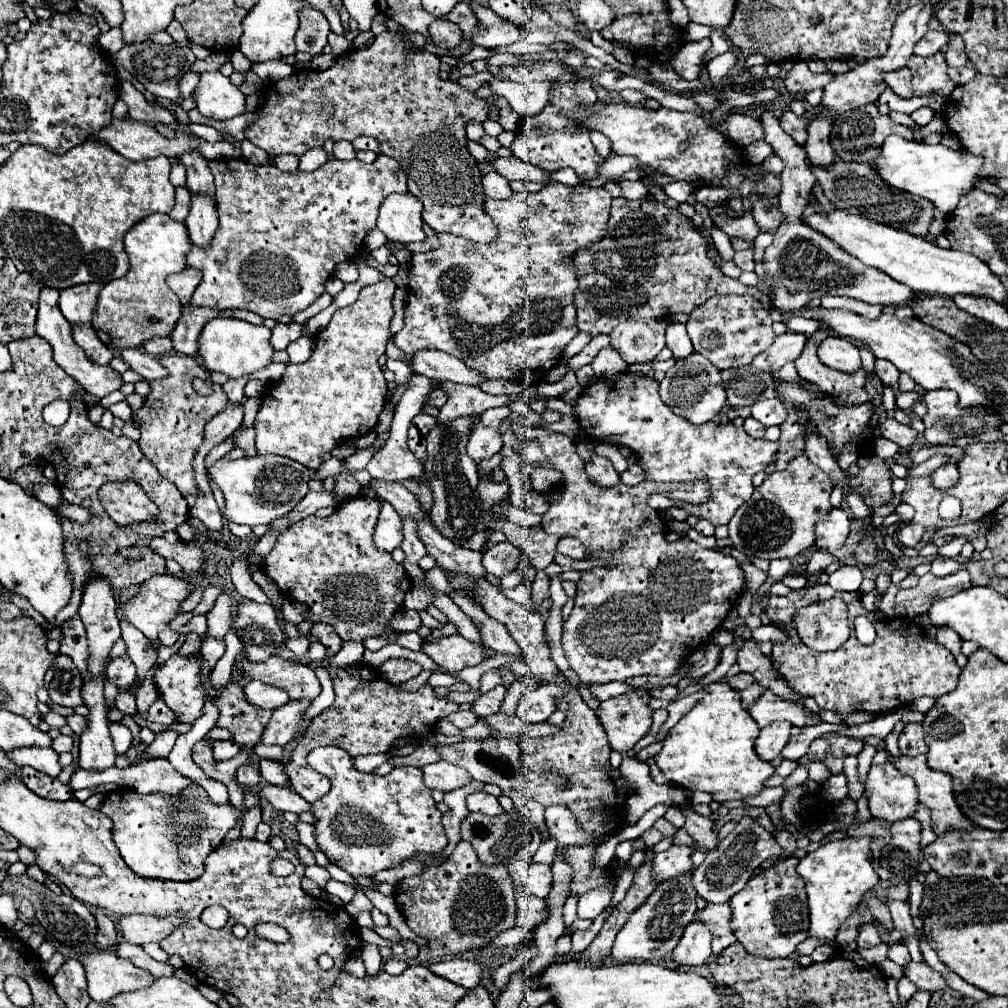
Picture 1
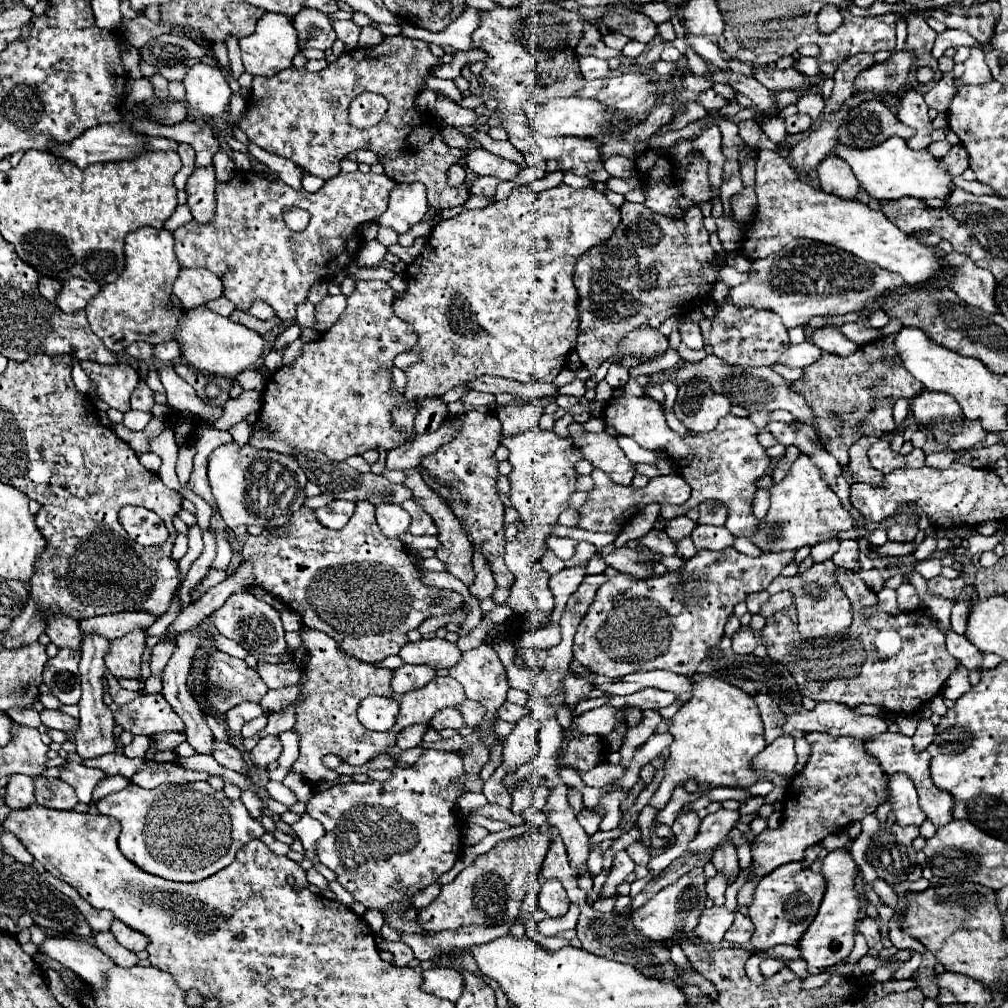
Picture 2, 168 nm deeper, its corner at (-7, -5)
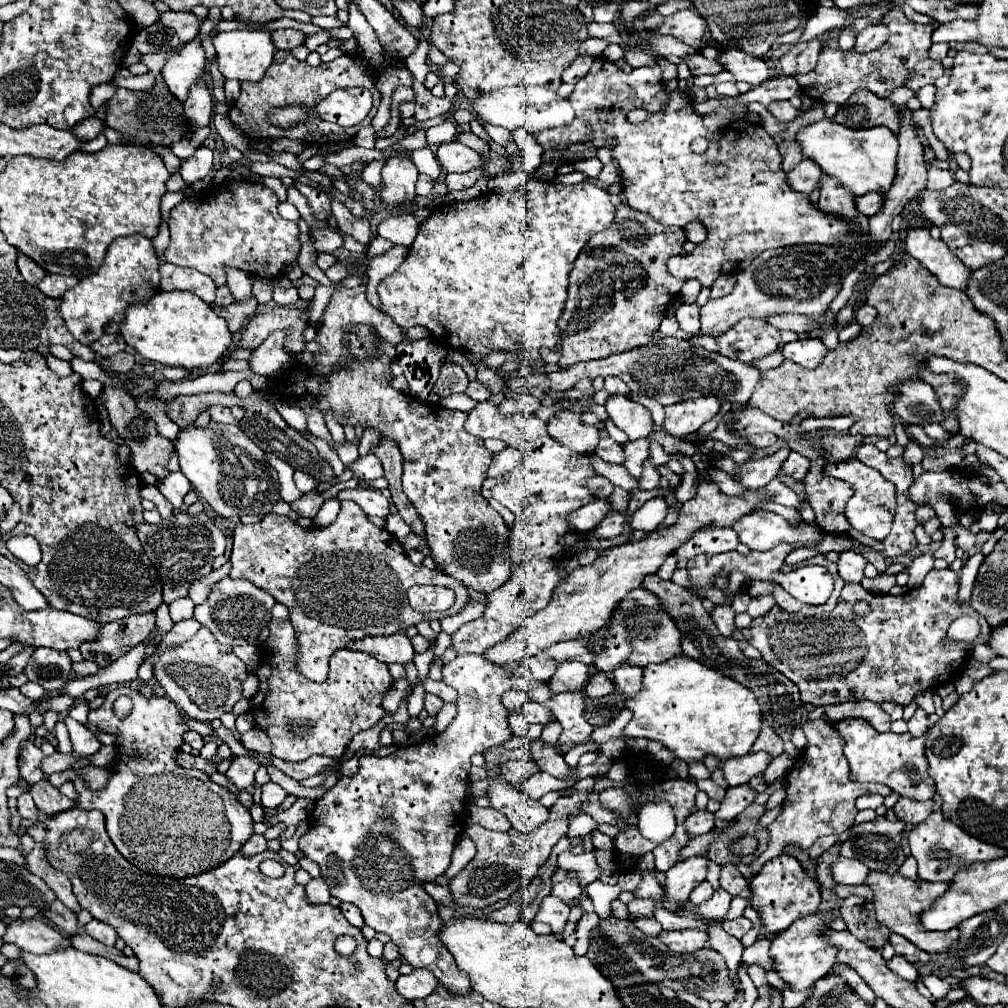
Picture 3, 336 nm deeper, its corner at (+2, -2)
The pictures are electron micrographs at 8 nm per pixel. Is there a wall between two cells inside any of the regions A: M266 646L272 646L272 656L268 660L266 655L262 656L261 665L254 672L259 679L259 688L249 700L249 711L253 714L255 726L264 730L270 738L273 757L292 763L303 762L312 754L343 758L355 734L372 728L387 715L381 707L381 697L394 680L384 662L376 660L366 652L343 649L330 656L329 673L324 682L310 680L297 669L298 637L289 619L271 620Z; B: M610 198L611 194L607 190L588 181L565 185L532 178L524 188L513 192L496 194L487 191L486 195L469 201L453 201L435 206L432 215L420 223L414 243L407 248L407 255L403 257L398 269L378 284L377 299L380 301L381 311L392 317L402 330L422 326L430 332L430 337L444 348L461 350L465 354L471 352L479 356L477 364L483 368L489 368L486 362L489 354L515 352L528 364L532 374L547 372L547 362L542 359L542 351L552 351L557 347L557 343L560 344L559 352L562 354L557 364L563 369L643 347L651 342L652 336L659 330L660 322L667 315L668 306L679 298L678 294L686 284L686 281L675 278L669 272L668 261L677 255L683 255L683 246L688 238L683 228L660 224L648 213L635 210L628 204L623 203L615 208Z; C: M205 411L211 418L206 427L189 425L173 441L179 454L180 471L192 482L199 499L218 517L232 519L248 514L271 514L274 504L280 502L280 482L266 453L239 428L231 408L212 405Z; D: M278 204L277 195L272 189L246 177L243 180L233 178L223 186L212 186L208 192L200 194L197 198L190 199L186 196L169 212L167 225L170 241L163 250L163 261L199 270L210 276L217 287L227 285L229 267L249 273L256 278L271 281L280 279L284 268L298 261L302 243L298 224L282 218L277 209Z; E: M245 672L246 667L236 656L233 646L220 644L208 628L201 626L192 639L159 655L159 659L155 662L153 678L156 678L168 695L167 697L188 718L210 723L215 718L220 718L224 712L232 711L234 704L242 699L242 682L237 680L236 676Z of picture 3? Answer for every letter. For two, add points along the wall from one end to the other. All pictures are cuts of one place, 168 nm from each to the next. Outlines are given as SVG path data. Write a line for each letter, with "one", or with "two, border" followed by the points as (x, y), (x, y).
A: one
B: two, border (615, 208), (611, 222), (581, 248), (568, 274), (567, 297), (558, 319), (560, 343)
C: two, border (211, 421), (225, 424), (238, 425)
D: one
E: one

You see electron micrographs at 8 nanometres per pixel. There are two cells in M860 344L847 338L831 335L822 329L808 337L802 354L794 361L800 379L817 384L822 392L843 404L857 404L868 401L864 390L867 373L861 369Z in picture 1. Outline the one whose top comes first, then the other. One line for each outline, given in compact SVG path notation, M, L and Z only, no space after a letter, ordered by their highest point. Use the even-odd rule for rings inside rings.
M822 329L808 337L802 354L794 361L800 379L817 384L822 392L843 404L867 402L869 394L864 390L867 378L864 369L850 374L829 368L820 362L817 348L829 334L829 331Z
M829 334L817 348L822 364L844 373L853 374L861 370L860 344L847 338Z

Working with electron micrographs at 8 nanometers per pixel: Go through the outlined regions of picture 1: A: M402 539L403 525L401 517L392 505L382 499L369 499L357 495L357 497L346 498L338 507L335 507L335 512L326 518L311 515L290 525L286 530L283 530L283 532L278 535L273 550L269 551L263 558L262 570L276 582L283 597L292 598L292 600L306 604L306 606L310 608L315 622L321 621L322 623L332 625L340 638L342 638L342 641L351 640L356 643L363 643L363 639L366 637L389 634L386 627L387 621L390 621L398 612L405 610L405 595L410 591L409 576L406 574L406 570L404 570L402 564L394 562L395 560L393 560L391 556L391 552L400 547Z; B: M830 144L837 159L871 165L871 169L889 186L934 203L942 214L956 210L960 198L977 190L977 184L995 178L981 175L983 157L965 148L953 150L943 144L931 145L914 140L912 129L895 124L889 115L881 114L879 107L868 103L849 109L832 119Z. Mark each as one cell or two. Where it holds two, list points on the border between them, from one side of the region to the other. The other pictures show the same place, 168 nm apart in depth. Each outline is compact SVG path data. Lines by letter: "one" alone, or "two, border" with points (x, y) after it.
A: two, border (383, 501), (374, 526), (372, 540), (373, 545), (377, 549), (390, 553)
B: two, border (913, 140), (891, 134), (881, 144), (878, 155), (871, 164)

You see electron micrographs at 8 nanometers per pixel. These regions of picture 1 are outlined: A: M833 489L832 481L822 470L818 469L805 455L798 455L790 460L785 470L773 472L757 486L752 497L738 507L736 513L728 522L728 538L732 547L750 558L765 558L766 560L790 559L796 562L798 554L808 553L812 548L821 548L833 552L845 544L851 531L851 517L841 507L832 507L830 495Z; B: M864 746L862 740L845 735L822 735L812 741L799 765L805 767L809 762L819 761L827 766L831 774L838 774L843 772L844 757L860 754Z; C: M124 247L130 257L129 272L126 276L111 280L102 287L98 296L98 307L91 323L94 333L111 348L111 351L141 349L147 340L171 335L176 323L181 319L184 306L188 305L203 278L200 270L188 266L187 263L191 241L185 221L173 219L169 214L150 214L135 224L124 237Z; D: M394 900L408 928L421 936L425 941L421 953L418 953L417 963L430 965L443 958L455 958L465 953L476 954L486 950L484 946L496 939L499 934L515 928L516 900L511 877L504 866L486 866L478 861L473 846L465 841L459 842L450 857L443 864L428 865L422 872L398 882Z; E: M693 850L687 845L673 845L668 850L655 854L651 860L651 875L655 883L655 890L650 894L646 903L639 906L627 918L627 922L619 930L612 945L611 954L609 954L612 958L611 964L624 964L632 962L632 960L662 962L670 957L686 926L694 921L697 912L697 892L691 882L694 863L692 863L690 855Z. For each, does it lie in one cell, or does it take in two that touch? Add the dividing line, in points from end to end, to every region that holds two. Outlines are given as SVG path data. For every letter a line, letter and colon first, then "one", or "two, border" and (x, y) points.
A: two, border (833, 507), (813, 526), (814, 547)
B: one
C: two, border (187, 267), (171, 273), (165, 279), (166, 285), (184, 305)
D: one
E: two, border (690, 872), (682, 873), (673, 880), (655, 885)

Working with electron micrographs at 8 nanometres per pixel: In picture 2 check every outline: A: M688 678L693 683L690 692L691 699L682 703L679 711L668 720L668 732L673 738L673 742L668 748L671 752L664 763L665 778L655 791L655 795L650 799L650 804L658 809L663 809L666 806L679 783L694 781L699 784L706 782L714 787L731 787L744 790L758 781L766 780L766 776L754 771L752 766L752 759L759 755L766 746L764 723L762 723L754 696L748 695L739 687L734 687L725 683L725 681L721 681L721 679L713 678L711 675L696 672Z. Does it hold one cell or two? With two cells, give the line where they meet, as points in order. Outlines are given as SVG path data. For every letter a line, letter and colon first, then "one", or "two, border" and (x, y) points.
A: one

